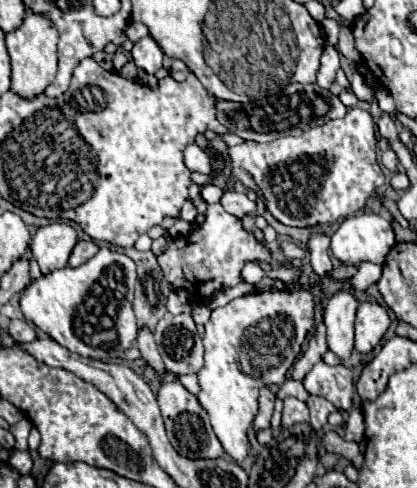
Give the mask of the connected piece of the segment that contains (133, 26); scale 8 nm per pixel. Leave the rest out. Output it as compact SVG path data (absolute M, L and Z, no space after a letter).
M130 21L128 29L126 29L126 37L128 37L130 41L138 41L138 39L142 39L142 37L146 37L146 35L148 35L148 27L146 27L144 23Z

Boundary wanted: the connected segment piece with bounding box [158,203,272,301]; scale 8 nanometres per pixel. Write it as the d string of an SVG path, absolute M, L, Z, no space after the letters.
M220 203L208 205L204 223L190 231L186 237L172 239L168 247L158 255L158 263L168 283L174 289L188 291L196 301L208 301L212 295L244 283L242 269L246 263L270 263L270 259L272 255L266 245L260 243L252 233L244 231L240 219L226 213Z

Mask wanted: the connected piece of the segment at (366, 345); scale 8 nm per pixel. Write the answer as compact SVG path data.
M364 301L356 313L356 351L372 351L390 327L388 311L376 301Z

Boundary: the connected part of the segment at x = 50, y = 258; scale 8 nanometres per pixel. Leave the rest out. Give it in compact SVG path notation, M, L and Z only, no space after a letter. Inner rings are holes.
M58 221L40 227L32 237L30 249L42 273L52 273L68 265L70 253L76 243L78 243L76 229L64 221Z

